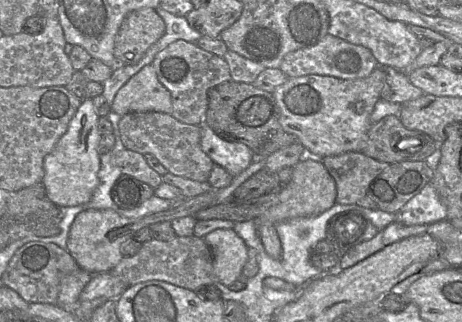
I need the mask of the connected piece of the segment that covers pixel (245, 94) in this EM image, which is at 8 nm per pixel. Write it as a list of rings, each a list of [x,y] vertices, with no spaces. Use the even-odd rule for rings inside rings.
[[[229,80],[211,88],[208,91],[208,107],[204,123],[220,137],[229,141],[241,142],[248,146],[254,155],[265,158],[297,141],[297,137],[285,131],[278,120],[278,106],[273,92],[257,88],[252,83]]]

